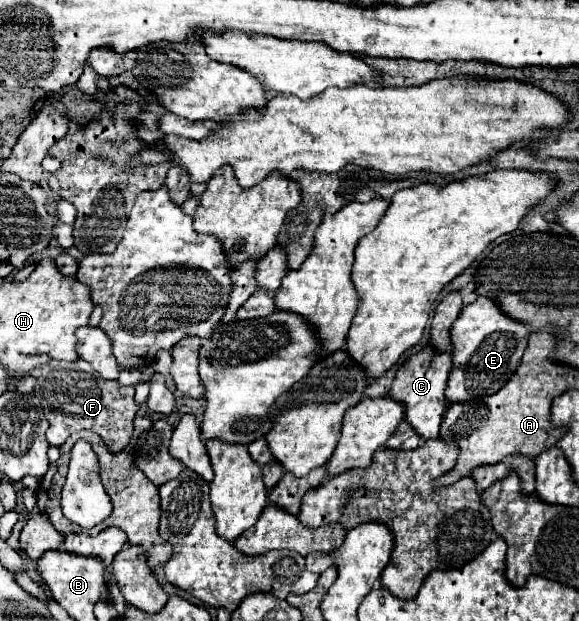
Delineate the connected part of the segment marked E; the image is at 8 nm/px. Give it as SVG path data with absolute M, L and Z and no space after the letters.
M477 297L473 303L465 305L459 319L453 323L453 369L447 383L447 401L471 401L473 397L483 397L489 393L495 393L509 381L509 377L515 373L517 365L521 363L521 357L527 349L527 339L531 335L531 327L523 321L517 321L501 311L499 303L493 297Z

